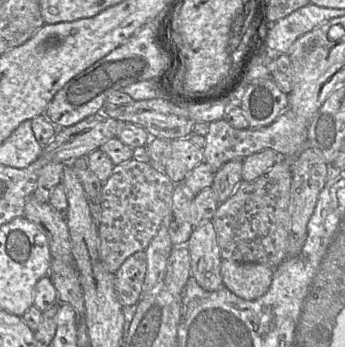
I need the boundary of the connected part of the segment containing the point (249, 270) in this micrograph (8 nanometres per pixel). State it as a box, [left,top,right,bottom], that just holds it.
[220,260,273,300]

